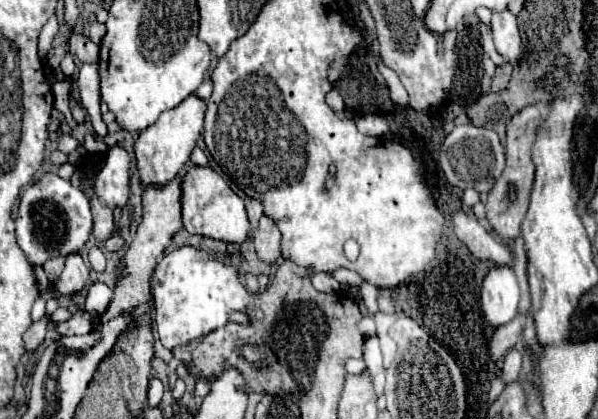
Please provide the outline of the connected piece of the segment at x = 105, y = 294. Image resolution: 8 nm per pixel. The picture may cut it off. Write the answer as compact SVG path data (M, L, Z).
M93 281L89 291L87 291L87 301L85 301L85 311L93 317L101 315L107 305L111 303L111 297L113 297L113 291L111 287L107 287L103 281Z

